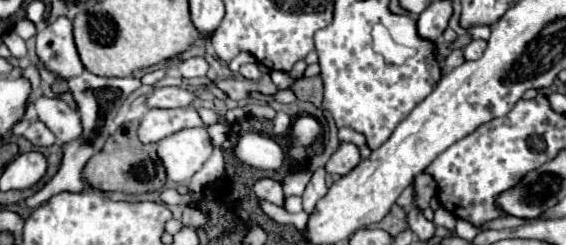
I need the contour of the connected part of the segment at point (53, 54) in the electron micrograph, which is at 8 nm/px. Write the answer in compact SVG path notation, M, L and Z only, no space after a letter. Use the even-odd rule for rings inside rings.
M65 16L37 32L37 54L47 70L61 78L73 78L83 72L83 62L73 42L73 22Z

